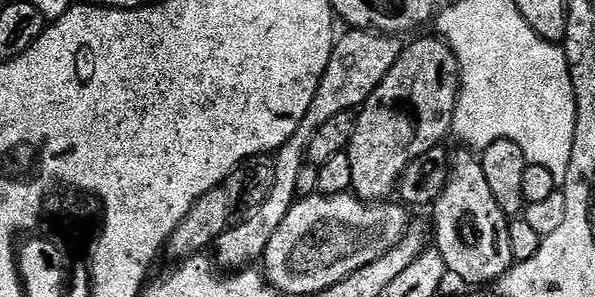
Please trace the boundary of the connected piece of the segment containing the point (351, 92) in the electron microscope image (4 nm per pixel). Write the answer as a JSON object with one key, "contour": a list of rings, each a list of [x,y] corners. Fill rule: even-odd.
{"contour":[[[347,30],[344,36],[342,33],[336,39],[333,54],[329,58],[329,66],[325,66],[325,74],[317,86],[317,94],[313,94],[313,102],[309,105],[309,111],[306,112],[305,118],[301,118],[301,126],[297,126],[295,133],[282,144],[278,152],[274,153],[273,190],[269,190],[269,194],[265,198],[265,202],[261,202],[261,206],[250,209],[249,214],[244,215],[247,217],[239,225],[236,223],[234,226],[228,227],[227,231],[215,241],[213,259],[220,269],[247,270],[262,261],[265,250],[269,246],[269,238],[273,238],[277,226],[281,226],[281,222],[285,222],[285,214],[289,214],[289,210],[296,202],[297,174],[300,173],[305,163],[309,138],[313,138],[313,134],[317,134],[317,130],[321,126],[325,126],[325,122],[329,122],[329,118],[333,118],[336,114],[355,112],[362,108],[364,102],[369,98],[369,94],[373,94],[373,90],[377,90],[377,86],[381,86],[381,78],[385,78],[385,74],[389,74],[389,70],[393,70],[393,62],[397,62],[397,58],[403,52],[404,45],[398,44],[395,40],[398,39],[394,35],[376,34],[370,30]]]}

